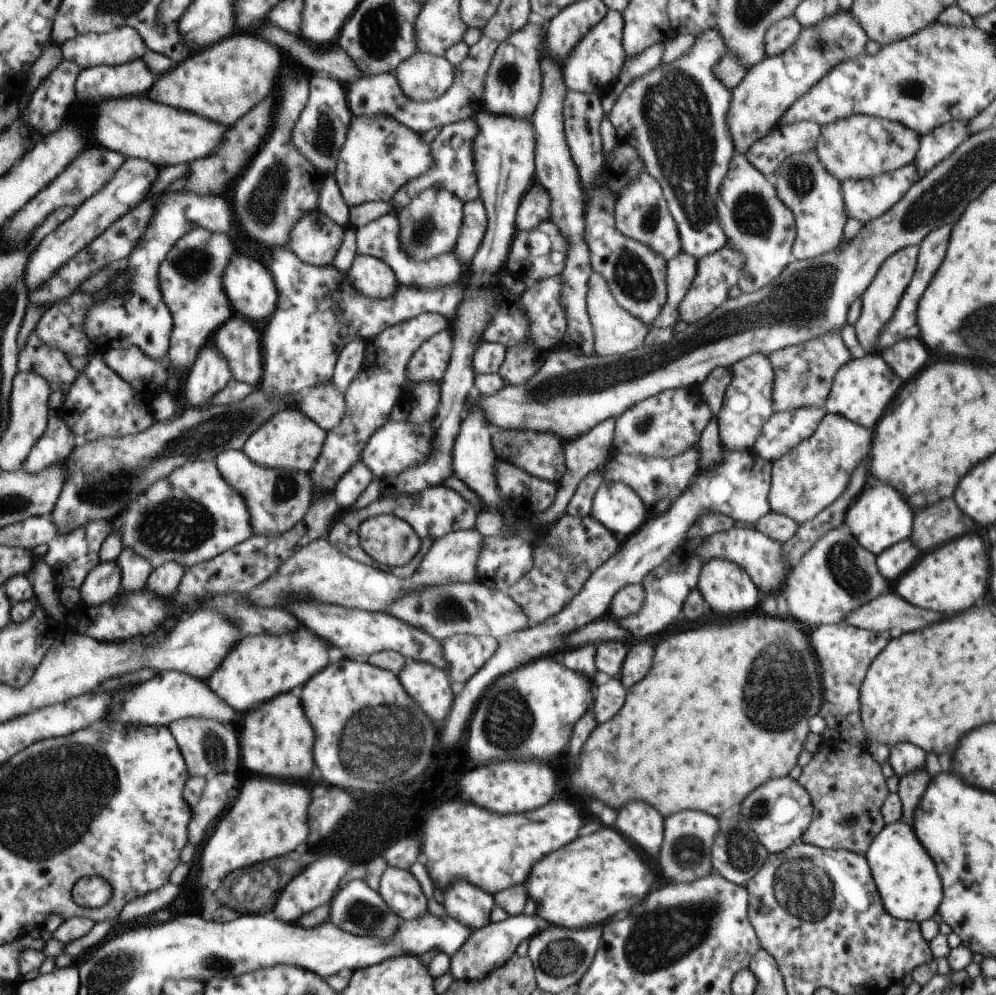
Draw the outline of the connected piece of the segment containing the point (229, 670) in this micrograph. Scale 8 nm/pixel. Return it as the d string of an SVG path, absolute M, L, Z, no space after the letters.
M298 628L282 636L246 636L244 642L240 642L240 646L228 654L228 662L224 662L224 666L212 674L208 686L212 686L211 690L216 690L215 694L220 700L235 712L244 712L252 704L266 702L268 698L290 693L296 686L302 686L314 674L328 667L329 662L330 644L306 628Z

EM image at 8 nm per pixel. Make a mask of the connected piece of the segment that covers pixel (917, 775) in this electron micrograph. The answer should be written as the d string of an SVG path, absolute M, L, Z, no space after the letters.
M924 768L903 775L899 779L897 796L903 805L903 822L911 826L913 822L913 811L918 807L931 778Z

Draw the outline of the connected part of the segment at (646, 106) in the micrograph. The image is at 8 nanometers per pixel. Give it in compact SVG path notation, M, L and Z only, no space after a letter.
M706 30L702 35L696 37L694 46L692 46L684 56L676 58L676 60L670 62L670 64L660 64L647 74L632 80L632 82L630 82L628 86L624 88L624 91L622 91L617 97L612 111L607 116L609 122L614 126L618 145L632 146L643 159L645 165L643 170L660 184L664 199L667 201L670 215L675 221L678 230L681 253L688 254L694 259L708 257L727 246L727 239L725 238L724 232L719 226L719 221L716 221L715 197L718 195L719 187L721 186L723 179L726 177L730 162L737 151L735 150L735 145L727 124L727 113L731 105L731 91L726 89L726 86L724 86L713 72L713 67L725 56L726 52L727 47L724 45L723 39L720 37L717 30Z

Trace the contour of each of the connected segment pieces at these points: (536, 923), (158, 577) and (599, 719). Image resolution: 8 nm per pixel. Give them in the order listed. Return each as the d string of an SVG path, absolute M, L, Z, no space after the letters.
M538 914L527 916L509 915L504 922L489 923L483 928L474 930L467 942L451 958L451 968L454 979L480 979L493 972L497 967L503 966L509 958L516 953L518 945L532 936L539 934L544 928L550 926Z
M175 561L153 568L147 581L147 589L161 597L173 598L187 568Z
M610 680L602 686L596 686L591 712L597 725L610 720L620 710L620 706L624 704L624 694L626 690L618 680Z

